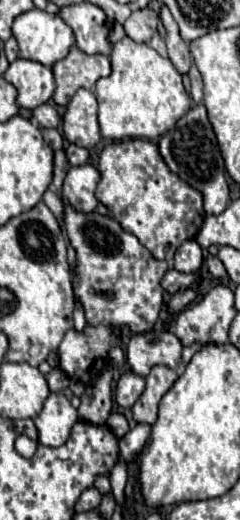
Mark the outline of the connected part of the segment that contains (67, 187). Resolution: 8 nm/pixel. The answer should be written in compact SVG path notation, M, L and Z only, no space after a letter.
M91 164L83 166L71 166L67 170L67 176L63 180L63 202L71 204L77 210L95 210L97 208L97 198L95 198L95 188L99 182L99 170Z

